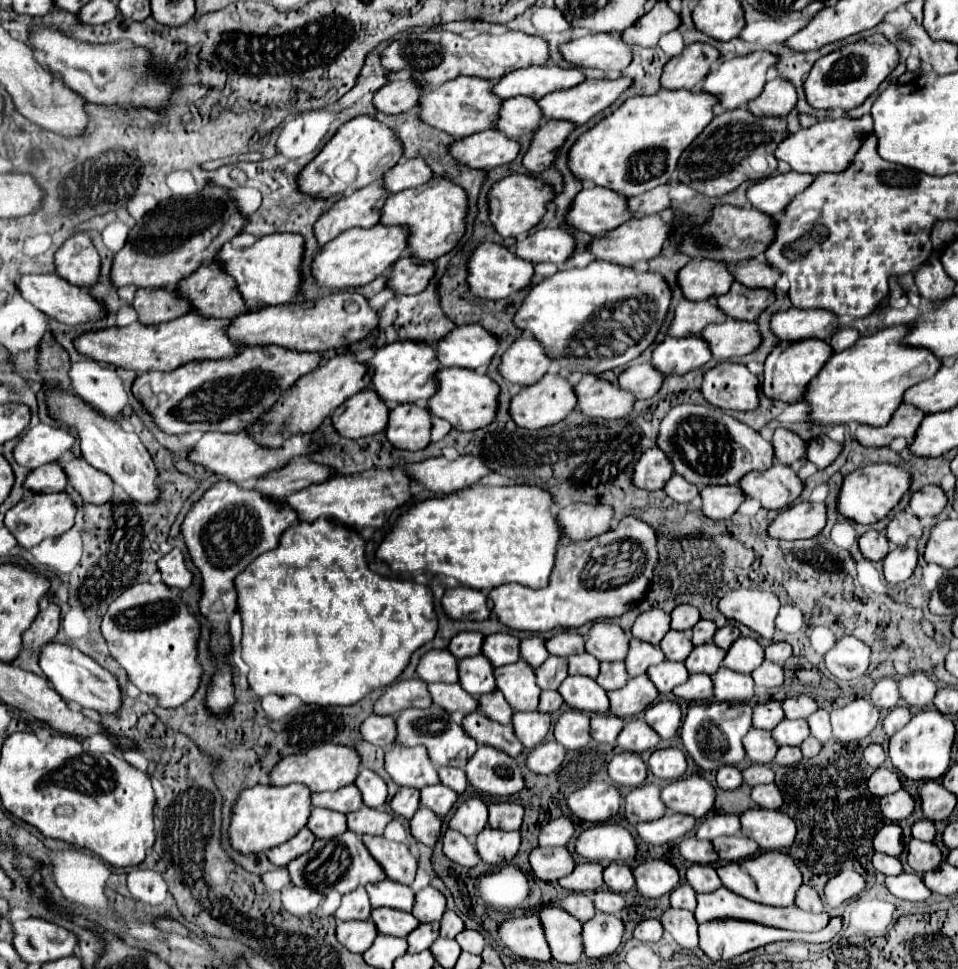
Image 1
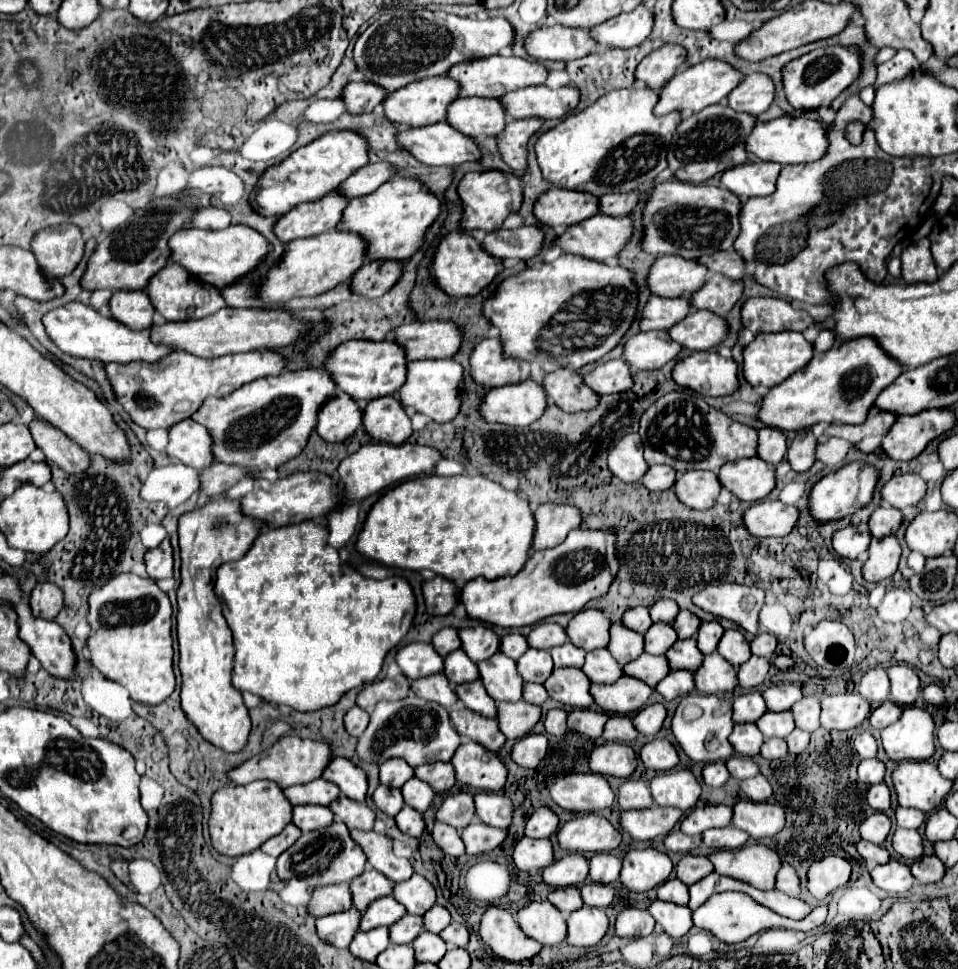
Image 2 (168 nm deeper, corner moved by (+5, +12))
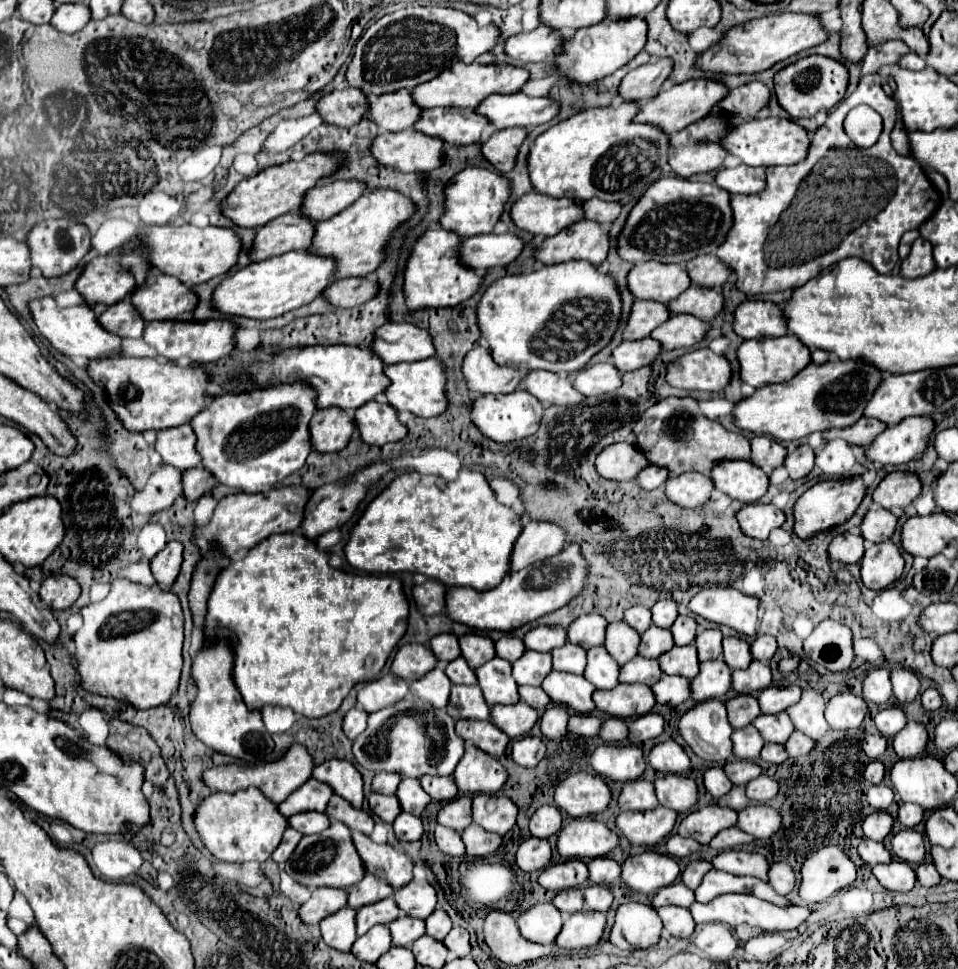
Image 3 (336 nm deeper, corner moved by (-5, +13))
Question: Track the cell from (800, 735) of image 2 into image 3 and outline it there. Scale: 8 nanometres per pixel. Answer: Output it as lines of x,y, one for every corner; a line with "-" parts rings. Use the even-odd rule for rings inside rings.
794,731
790,735
790,739
784,743
784,747
790,757
800,757
800,755
808,755
814,749
814,741
810,737

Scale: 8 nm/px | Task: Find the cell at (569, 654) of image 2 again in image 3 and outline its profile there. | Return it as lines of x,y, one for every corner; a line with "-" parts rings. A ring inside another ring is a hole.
566,643
558,649
552,649
552,667
556,671
566,671
574,675
582,675
586,667
586,651
574,643

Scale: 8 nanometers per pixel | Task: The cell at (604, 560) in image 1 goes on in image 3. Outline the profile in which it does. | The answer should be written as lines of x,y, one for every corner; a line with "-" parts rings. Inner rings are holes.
568,545
558,555
534,563
522,571
508,573
502,579
502,585
478,593
468,587
452,587
446,591
446,617
450,617
456,623
468,625
470,629
478,631
514,631
522,627
528,621
536,621
538,617
552,613
560,607
564,607
572,597
576,597
586,581
586,561
582,559
578,545

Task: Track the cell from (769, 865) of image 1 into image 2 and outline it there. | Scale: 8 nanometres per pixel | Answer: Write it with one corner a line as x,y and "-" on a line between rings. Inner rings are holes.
764,844
744,846
740,850
716,850
708,858
718,874
742,880
758,890
774,890
776,874
782,866
780,854

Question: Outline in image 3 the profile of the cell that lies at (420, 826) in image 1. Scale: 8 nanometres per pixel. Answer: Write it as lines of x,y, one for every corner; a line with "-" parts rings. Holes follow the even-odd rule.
400,813
394,821
394,835
398,841
420,841
422,837
422,821
410,813

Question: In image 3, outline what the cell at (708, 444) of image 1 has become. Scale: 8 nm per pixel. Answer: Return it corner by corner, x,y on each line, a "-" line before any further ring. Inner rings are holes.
666,397
646,409
636,425
636,447
642,449
646,459
652,465
666,467
674,475
682,475
686,471
698,471
702,475
710,475
710,469
718,461
726,459
748,459
750,457
750,443
742,433
726,431
718,421
706,419
700,409
698,401
684,397

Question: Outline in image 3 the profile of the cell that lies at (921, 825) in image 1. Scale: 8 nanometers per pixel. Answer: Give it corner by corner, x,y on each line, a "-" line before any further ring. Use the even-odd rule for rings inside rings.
904,803
898,811
898,821
904,825
904,827
916,827
924,817
924,809
914,805
914,803

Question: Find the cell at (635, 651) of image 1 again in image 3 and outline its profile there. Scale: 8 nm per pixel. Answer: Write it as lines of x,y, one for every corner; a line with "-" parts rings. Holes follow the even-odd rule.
624,621
608,623
604,647
618,665
626,665
634,655
638,655
638,641
640,635

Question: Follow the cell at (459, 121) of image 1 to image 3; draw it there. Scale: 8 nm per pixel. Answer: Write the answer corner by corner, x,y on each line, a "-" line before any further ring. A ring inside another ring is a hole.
400,89
370,101
364,119
376,123
378,129
394,133
414,125
414,121
418,121
418,113
420,107
412,101
410,91

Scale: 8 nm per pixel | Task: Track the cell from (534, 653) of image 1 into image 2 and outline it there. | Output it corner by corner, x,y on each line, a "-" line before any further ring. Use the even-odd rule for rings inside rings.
512,632
512,634
506,634
502,638
502,644
500,644
500,652
504,652
506,656
510,656
512,660
518,660
526,650
528,650
528,640
526,636
518,634
518,632

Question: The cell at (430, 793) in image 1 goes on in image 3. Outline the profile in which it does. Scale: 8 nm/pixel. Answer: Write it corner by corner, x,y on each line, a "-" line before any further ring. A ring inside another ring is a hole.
402,779
396,789
396,797
400,801
400,809
412,815
420,815
424,807
432,801
418,779

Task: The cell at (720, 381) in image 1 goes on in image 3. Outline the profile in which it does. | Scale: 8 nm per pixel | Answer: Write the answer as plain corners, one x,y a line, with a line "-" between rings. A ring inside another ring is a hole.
708,347
690,351
666,365
666,381
678,389
722,391
732,377
732,367
724,355

